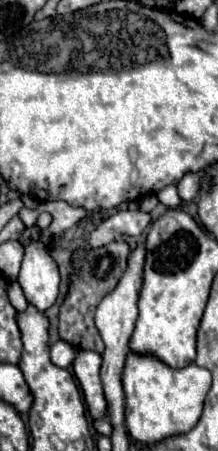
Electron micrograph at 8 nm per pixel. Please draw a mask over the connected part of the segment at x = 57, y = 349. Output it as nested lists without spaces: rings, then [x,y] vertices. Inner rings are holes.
[[[58,341],[50,347],[50,357],[52,357],[52,363],[58,365],[58,367],[68,367],[74,357],[76,357],[76,351],[72,349],[72,345],[68,345],[66,341]]]

